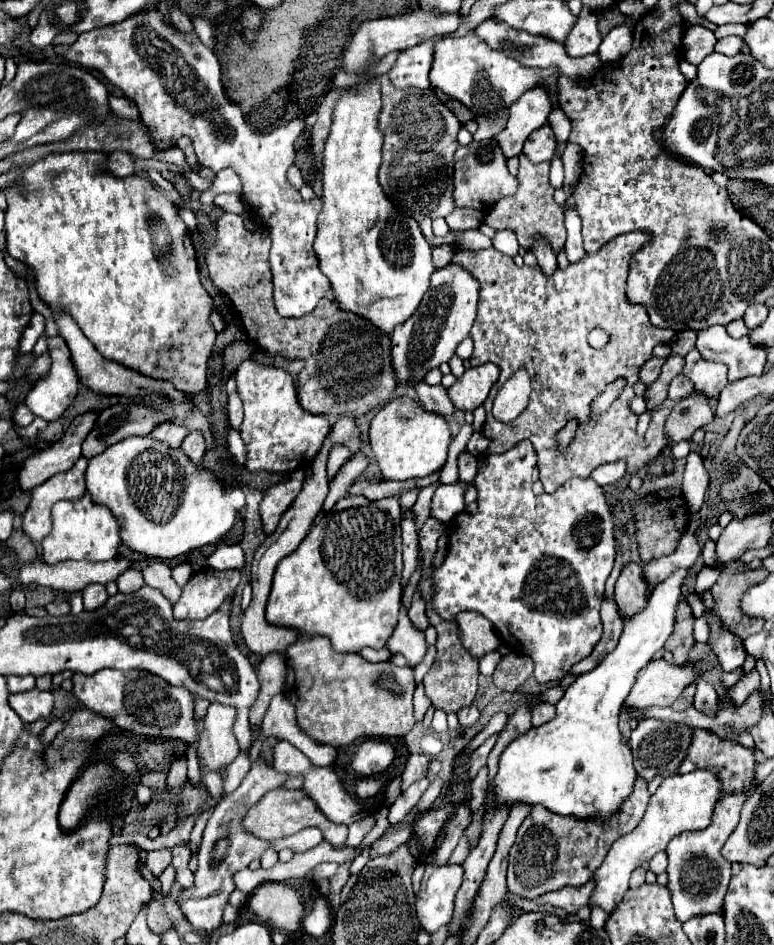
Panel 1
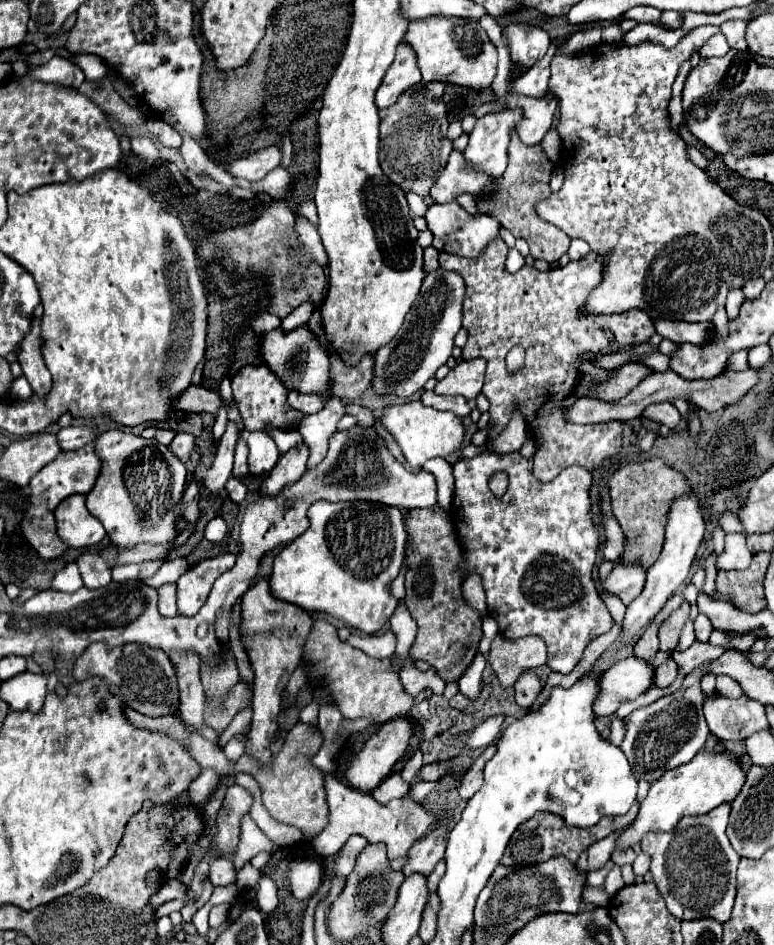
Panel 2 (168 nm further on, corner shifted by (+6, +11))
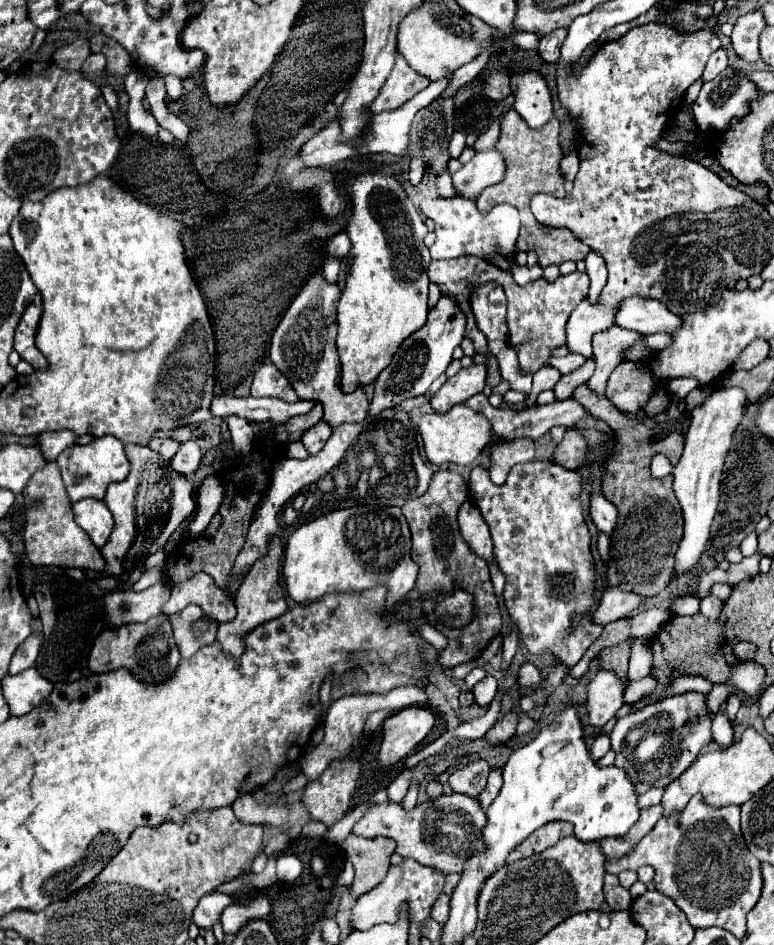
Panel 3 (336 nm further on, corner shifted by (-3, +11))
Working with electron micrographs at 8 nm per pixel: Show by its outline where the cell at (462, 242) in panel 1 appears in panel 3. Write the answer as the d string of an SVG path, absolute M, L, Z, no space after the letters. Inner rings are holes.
M436 199L436 201L420 201L420 211L424 217L430 217L436 223L436 243L430 247L432 259L452 259L462 255L474 255L480 259L490 259L492 255L502 255L506 259L516 253L516 239L520 221L516 221L518 211L512 205L500 205L484 215L478 211L474 201L466 199Z

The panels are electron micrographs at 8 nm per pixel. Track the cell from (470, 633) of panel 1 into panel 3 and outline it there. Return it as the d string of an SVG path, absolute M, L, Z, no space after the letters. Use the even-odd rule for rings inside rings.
M466 501L460 507L460 511L458 511L458 525L460 525L460 535L464 537L468 547L478 557L484 557L486 563L492 563L494 561L494 551L492 551L494 547L492 547L490 531L488 531L486 521L482 519L480 511L476 509L476 505Z

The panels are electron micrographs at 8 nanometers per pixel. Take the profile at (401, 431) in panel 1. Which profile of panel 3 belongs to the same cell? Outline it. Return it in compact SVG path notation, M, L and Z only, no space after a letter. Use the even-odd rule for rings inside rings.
M454 405L446 413L422 415L418 425L420 425L426 457L432 465L442 465L442 463L470 465L478 457L478 453L494 439L490 421L484 415L476 415L472 409L464 405Z

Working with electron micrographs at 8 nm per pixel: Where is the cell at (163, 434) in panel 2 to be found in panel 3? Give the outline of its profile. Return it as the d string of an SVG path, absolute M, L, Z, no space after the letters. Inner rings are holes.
M154 437L154 439L148 443L148 447L154 449L154 451L160 451L160 455L162 455L164 459L170 459L170 457L178 451L180 443L174 441L174 439L170 439L170 437Z

